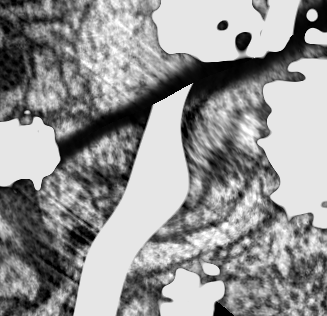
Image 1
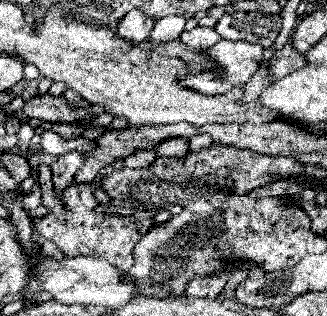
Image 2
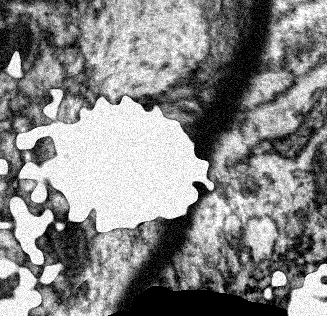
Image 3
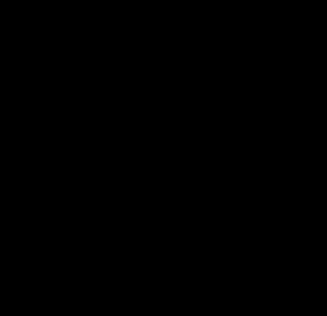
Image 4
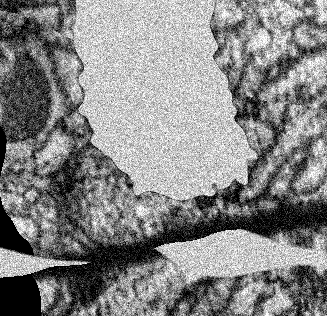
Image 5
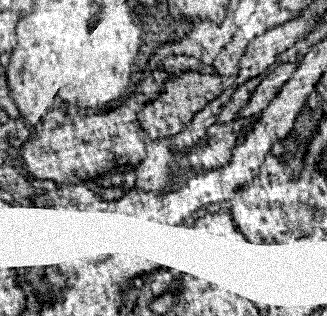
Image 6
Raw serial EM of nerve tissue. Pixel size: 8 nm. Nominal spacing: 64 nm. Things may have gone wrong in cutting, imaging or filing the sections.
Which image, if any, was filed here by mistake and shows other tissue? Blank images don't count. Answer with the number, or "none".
2

